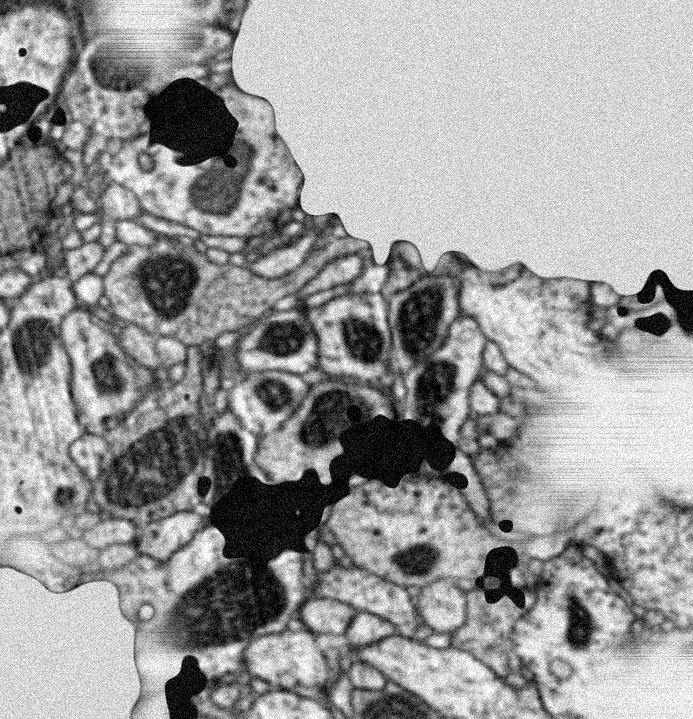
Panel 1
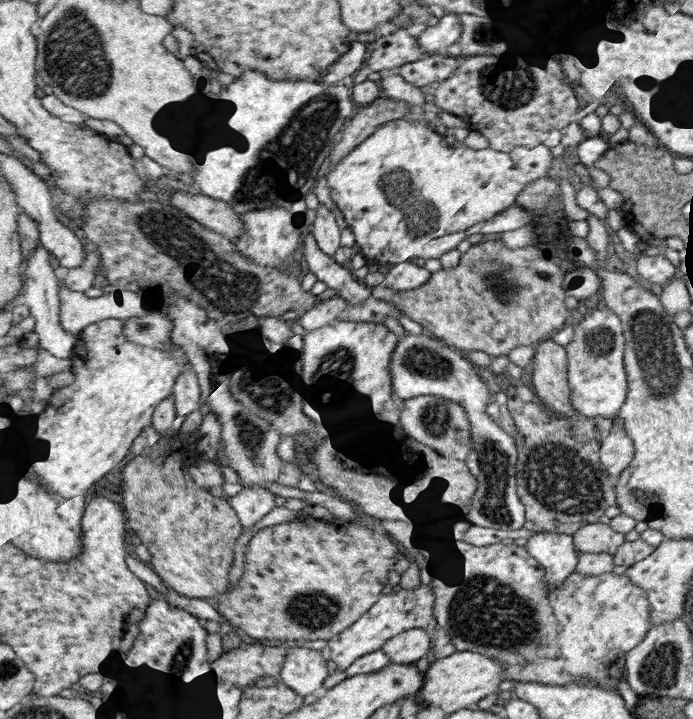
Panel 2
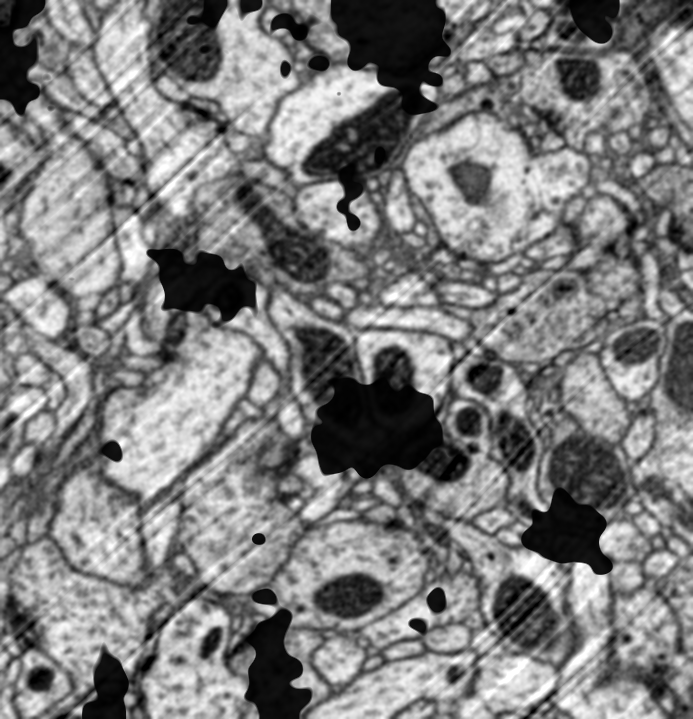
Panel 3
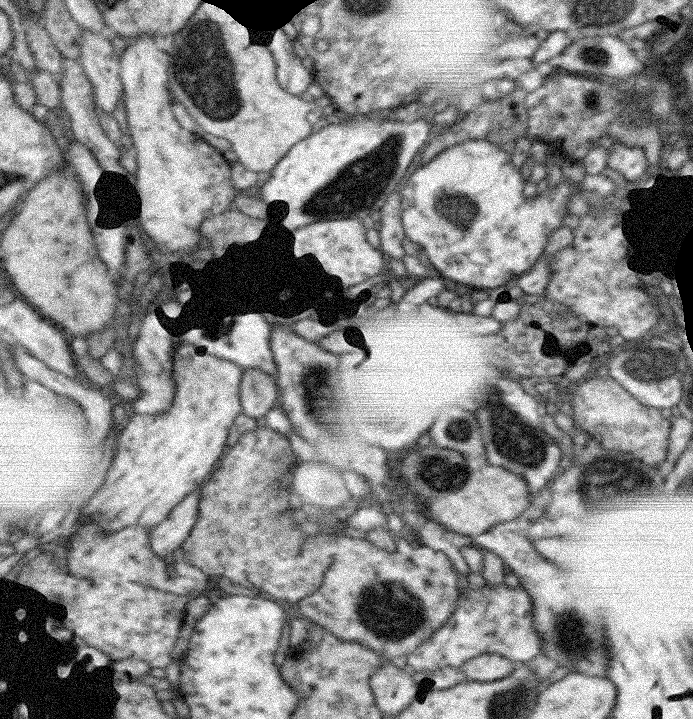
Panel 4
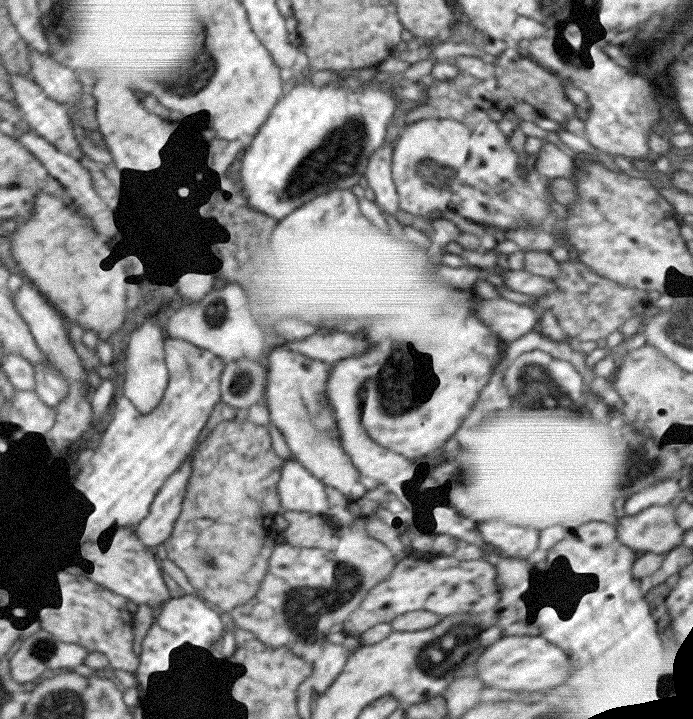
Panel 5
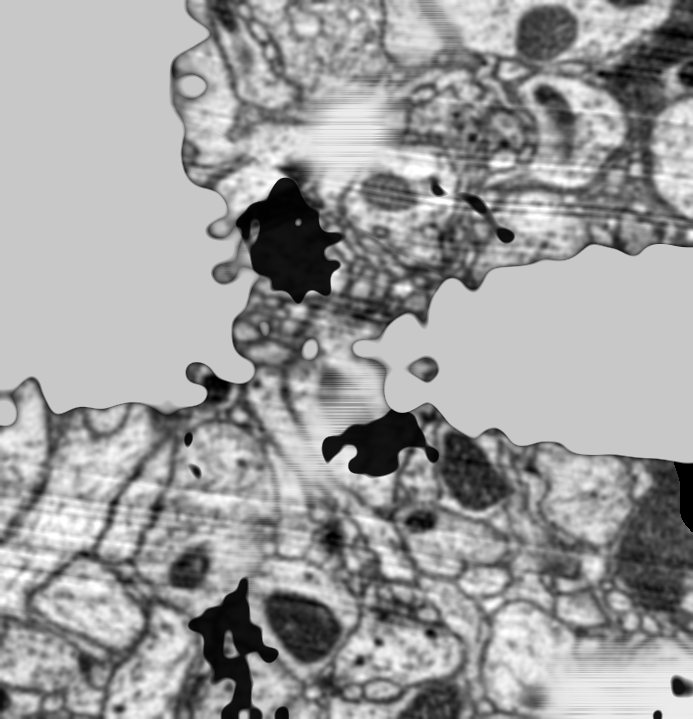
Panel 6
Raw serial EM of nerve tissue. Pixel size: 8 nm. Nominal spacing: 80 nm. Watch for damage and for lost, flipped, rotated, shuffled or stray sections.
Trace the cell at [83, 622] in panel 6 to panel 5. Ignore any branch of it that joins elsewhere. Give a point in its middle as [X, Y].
[123, 564]

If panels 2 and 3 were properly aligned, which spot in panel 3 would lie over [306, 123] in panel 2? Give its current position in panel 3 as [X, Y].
[394, 107]

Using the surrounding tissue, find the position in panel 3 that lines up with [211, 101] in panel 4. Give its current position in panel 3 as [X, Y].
[191, 62]

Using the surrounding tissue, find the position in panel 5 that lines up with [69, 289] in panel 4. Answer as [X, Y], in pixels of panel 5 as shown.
[82, 271]

